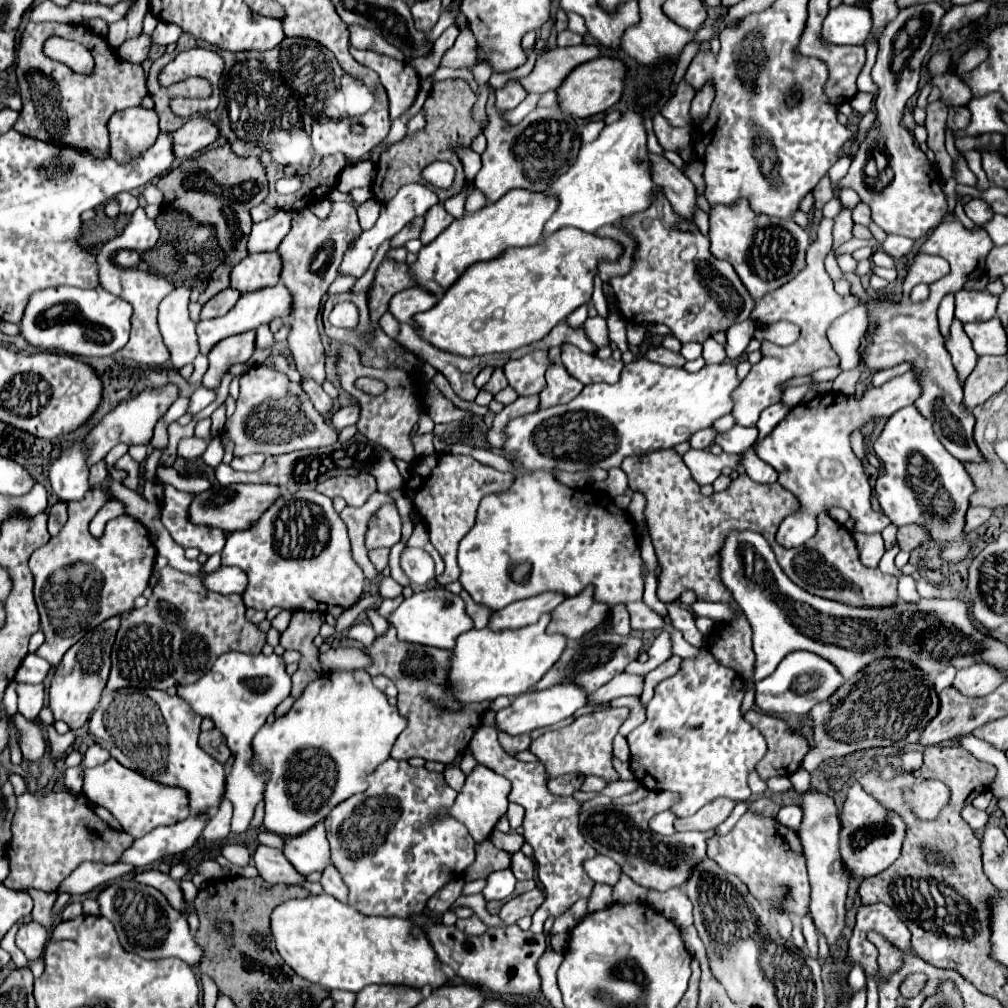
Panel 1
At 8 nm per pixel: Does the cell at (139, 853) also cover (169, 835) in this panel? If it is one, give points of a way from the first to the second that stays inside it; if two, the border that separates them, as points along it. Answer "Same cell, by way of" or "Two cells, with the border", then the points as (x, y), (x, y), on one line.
Same cell, by way of (140, 860), (153, 846)

